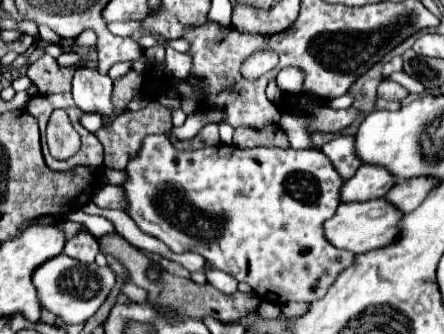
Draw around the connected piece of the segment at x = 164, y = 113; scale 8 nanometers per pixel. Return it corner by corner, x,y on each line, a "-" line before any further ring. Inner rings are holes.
150,101
144,109
140,111
124,111
110,127
102,127
96,137
104,147
104,167
108,169
124,169
126,163
130,159
134,159
134,155
138,155
138,151
142,149
142,139
146,135
152,133
168,133
172,129
172,111
158,103
158,101

